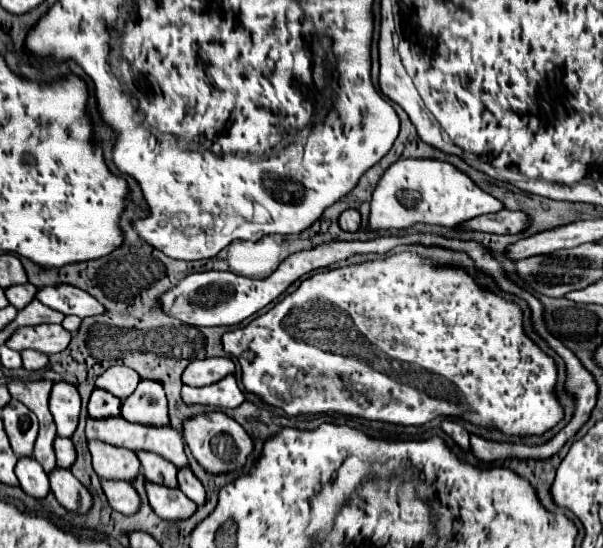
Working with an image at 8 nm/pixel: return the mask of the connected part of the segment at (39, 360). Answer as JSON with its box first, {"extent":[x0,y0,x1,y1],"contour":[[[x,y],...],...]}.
{"extent":[22,351,48,371],"contour":[[[24,351],[22,361],[24,361],[26,371],[42,371],[48,367],[48,357],[40,355],[38,351]]]}

